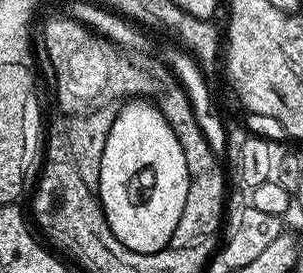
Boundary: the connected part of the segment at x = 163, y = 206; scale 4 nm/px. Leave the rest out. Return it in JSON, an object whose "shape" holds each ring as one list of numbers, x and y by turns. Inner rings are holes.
{"shape":[[133,103,118,110,104,146,95,191,111,233,123,245,143,254,170,246,186,204,190,178,183,149,156,106]]}

